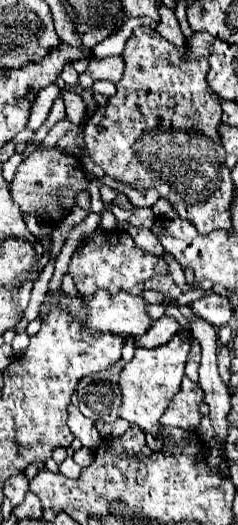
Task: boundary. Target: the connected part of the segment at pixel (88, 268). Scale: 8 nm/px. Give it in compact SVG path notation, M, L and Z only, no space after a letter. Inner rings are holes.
M115 230L111 234L104 232L88 240L88 242L94 242L95 246L90 246L86 242L86 246L82 246L82 250L78 250L70 262L68 274L74 278L78 292L86 298L94 296L94 292L98 290L106 290L110 294L124 290L124 292L138 295L144 291L143 284L148 278L158 274L168 274L168 264L164 262L164 258L158 258L140 250L126 232L116 231L120 230Z

